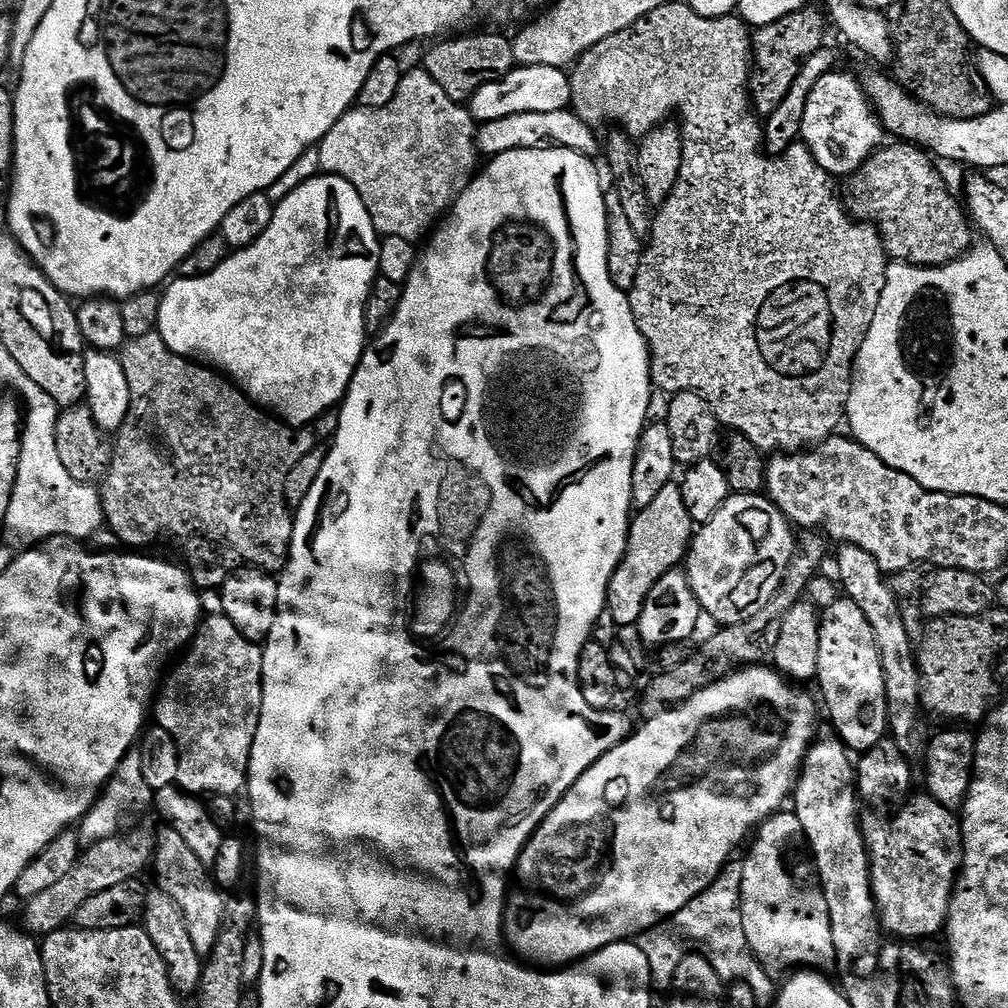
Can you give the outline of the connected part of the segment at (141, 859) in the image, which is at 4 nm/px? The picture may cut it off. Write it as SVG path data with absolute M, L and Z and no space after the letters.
M127 832L111 836L97 844L87 845L81 851L78 862L74 870L70 870L70 874L63 876L56 885L42 890L42 894L34 894L34 898L30 898L23 905L23 927L37 938L54 934L60 928L69 927L74 914L78 914L78 909L89 898L94 898L94 894L102 894L102 890L111 890L121 882L143 877L143 872L147 868L149 871L156 855L157 837L153 833L151 836L148 832Z

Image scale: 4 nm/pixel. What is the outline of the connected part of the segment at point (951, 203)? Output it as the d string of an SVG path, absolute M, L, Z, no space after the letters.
M894 142L896 144L890 146L890 144L878 148L873 152L871 158L869 158L865 164L860 167L859 171L852 177L849 177L847 181L848 192L844 194L845 205L851 214L853 219L859 220L861 223L870 223L878 227L878 231L881 235L881 240L884 246L884 252L887 253L889 259L895 263L902 264L915 264L922 268L939 268L941 264L949 264L955 260L960 259L969 248L973 247L974 239L972 240L972 232L974 236L974 228L970 223L969 217L966 215L965 209L962 207L961 201L956 200L948 193L948 184L942 177L936 173L937 165L934 163L933 157L929 153L925 152L922 148L917 148L914 144L907 142Z

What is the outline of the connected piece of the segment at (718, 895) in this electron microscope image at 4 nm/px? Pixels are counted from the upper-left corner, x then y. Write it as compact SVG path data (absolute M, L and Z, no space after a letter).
M729 862L720 872L718 879L701 896L694 898L681 912L671 917L665 936L659 936L659 931L656 930L640 933L640 952L646 954L650 980L655 987L657 984L665 990L671 989L676 968L684 961L689 949L692 949L707 956L721 980L750 986L750 990L754 990L754 998L760 1005L768 1006L775 1001L778 984L768 977L771 976L769 969L765 968L750 950L746 942L746 930L742 930L741 894L742 863Z

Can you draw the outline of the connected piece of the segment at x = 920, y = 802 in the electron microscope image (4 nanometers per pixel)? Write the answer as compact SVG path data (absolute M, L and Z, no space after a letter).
M930 795L914 796L904 802L909 804L899 805L900 813L889 824L872 824L863 829L868 864L872 868L872 897L876 899L876 911L880 913L885 933L892 938L901 936L904 942L924 942L927 941L927 936L936 936L939 932L941 935L945 931L952 906L952 894L964 866L961 817Z

